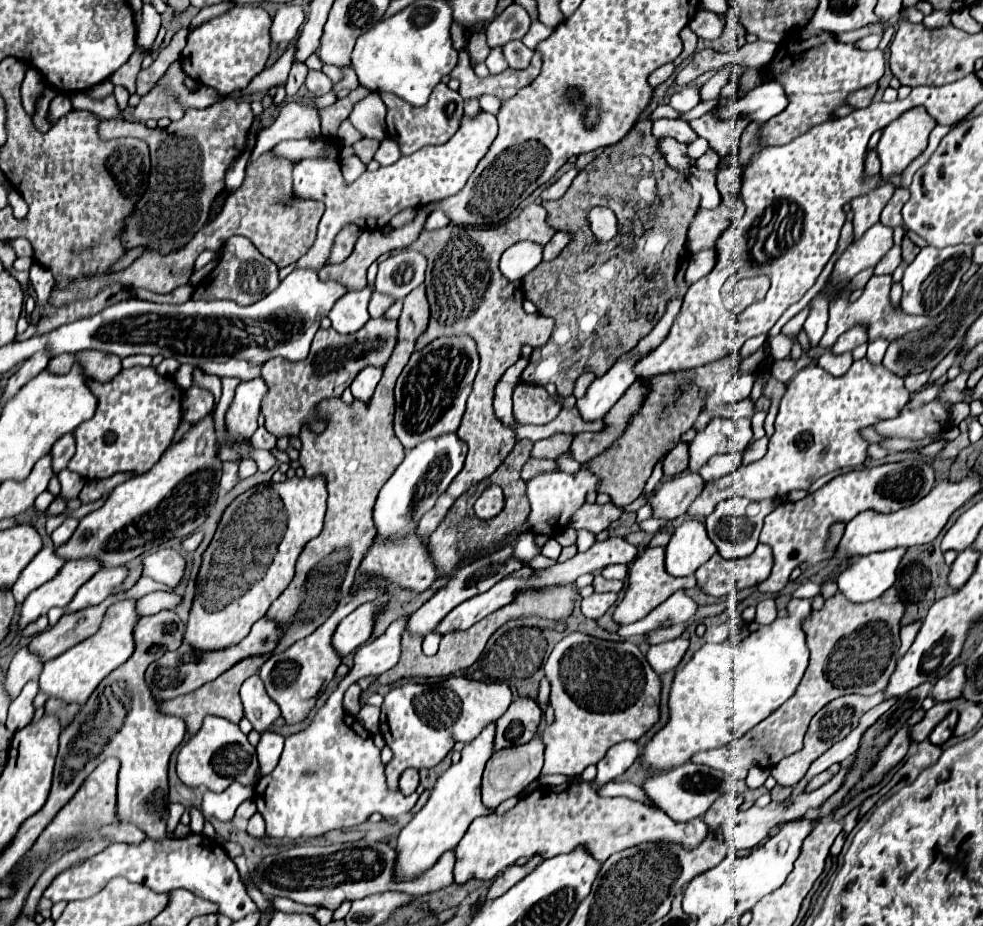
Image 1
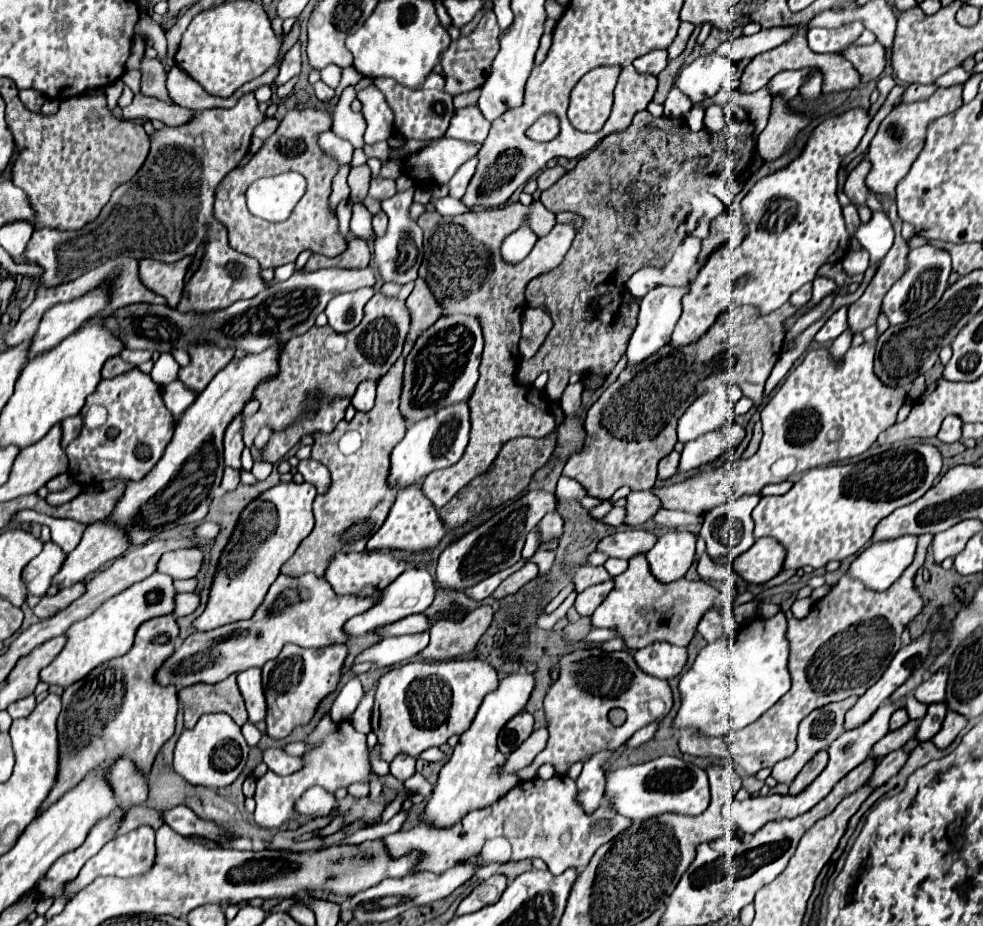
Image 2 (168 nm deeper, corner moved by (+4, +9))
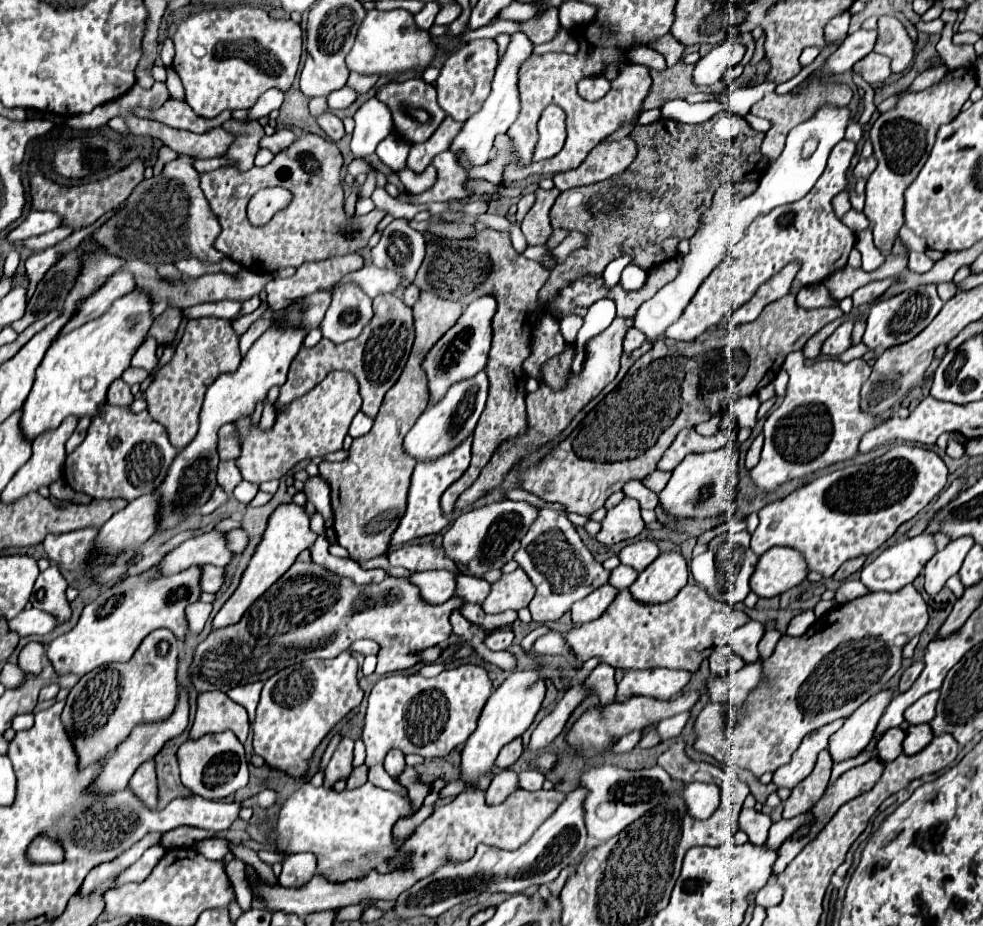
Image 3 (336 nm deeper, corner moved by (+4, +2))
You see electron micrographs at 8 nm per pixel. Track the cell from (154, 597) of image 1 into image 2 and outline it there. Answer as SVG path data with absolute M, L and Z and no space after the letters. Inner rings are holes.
M192 592L192 594L178 594L176 596L176 612L172 614L174 618L182 618L192 614L196 608L200 606L200 594Z

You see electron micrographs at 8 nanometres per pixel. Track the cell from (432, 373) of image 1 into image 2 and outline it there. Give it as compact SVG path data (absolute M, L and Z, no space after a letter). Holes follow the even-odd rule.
M450 314L442 316L432 324L414 344L406 358L404 388L400 398L400 410L408 422L416 422L432 416L436 408L464 400L470 396L478 382L478 366L482 356L482 328L476 316L470 314Z

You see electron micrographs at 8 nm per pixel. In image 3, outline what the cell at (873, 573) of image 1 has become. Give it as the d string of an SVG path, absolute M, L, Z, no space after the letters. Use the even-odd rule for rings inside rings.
M922 533L918 537L900 539L894 545L890 545L888 549L884 549L872 563L868 563L868 565L862 567L860 581L870 591L896 591L896 589L902 589L904 585L912 583L922 573L922 567L932 559L934 553L936 551L934 551L934 539L932 539L932 535Z

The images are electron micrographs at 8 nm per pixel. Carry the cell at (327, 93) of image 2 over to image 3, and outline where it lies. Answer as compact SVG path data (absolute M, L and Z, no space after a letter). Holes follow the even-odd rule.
M330 109L324 111L322 115L316 117L316 123L326 131L326 135L332 139L332 141L338 141L344 137L344 125L342 125L342 119L338 119Z

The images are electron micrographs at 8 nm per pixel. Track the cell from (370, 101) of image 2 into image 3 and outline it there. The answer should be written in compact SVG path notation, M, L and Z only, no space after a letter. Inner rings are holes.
M376 97L366 99L354 113L354 133L352 133L352 153L354 157L372 155L382 139L386 139L392 129L392 113Z

